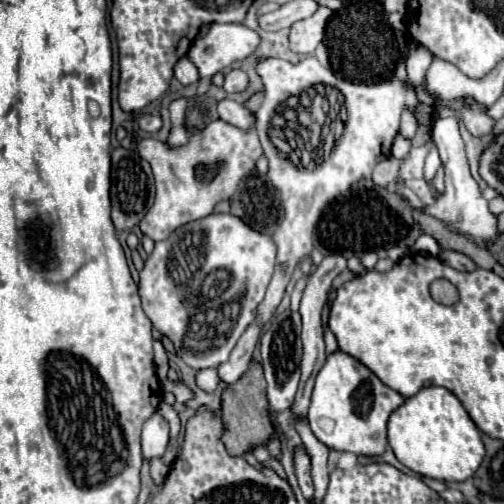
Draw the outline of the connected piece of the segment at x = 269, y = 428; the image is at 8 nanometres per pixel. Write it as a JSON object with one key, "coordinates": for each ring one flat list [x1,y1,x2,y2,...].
{"coordinates":[[253,364,247,374,233,386,227,386,223,394,223,408,221,414,225,418,225,448,231,456,245,456,255,446,265,446,273,436,273,424,269,414,269,402,265,394,265,378,259,364]]}

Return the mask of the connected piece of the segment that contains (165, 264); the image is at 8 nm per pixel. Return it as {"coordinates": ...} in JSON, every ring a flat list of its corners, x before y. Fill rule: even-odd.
{"coordinates":[[229,212,209,214,201,220,179,226,167,240,155,242,153,252,145,260,145,268,139,272,139,296,143,310,151,320,153,328,167,336,177,356,191,368,217,368,227,362,233,346,255,320,257,306,263,302,265,290,275,270,277,246,273,236,253,230,239,216],[209,276,209,294,203,294,203,280]]}

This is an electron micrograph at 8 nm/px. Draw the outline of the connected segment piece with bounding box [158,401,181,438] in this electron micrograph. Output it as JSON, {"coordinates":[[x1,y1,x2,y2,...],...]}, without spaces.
{"coordinates":[[163,401,159,404,158,411,166,420,169,420,169,426,171,426,171,438,177,438,181,431,178,412,173,408,173,406,164,404]]}

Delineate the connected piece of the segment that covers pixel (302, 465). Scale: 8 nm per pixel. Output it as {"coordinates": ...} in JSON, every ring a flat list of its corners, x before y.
{"coordinates":[[299,446,293,450,293,468,299,482,299,488,303,496,309,500,313,498,313,478,311,478,311,456,307,454,305,446]]}

